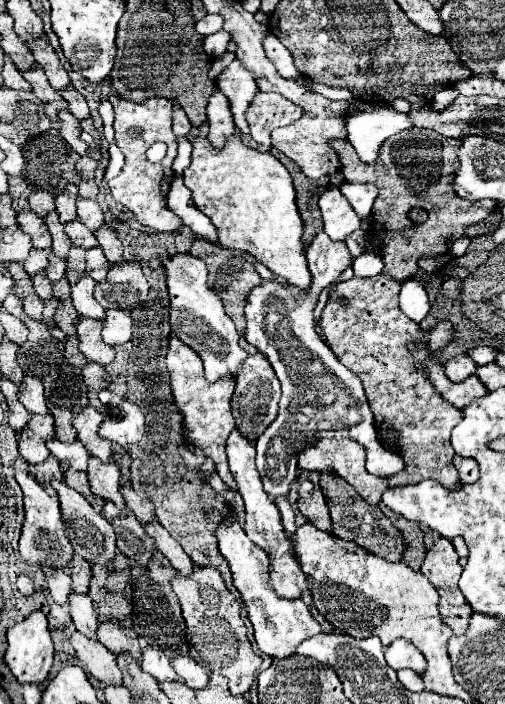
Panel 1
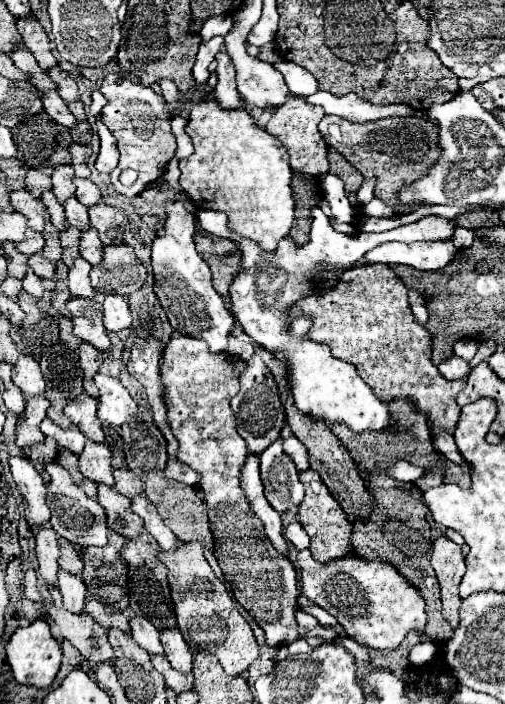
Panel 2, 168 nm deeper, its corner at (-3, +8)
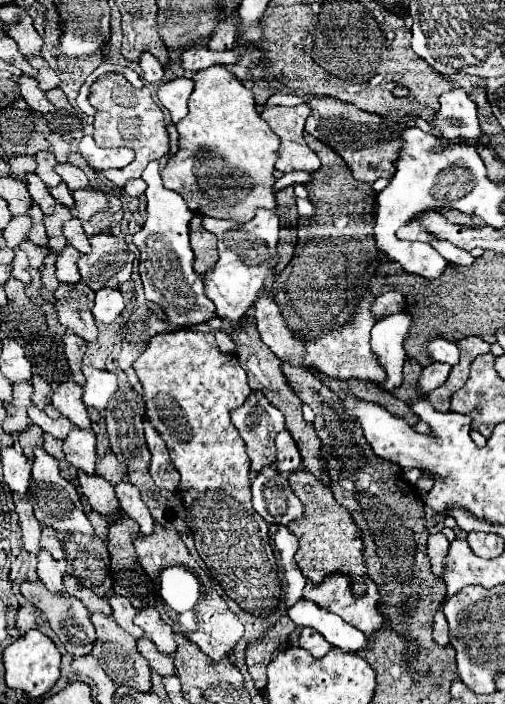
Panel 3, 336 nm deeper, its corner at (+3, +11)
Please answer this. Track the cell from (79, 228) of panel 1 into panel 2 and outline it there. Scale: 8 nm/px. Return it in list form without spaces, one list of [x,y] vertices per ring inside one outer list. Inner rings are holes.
[[[72,196],[66,204],[64,204],[64,210],[66,210],[66,220],[70,226],[86,232],[90,228],[90,222],[88,222],[88,210]]]

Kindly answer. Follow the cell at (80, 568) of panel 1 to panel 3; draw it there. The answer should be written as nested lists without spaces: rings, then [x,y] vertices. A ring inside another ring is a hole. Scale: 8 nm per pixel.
[[[42,527],[42,539],[40,539],[40,545],[42,549],[48,549],[48,553],[54,557],[54,559],[62,559],[62,543],[58,539],[58,533],[50,527]]]

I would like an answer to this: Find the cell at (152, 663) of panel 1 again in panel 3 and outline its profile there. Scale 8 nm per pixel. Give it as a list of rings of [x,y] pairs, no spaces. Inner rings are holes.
[[[108,595],[106,599],[112,605],[112,617],[118,621],[118,625],[124,631],[128,631],[134,639],[140,639],[144,635],[144,631],[132,623],[132,619],[136,615],[136,609],[132,607],[132,603],[122,595]]]

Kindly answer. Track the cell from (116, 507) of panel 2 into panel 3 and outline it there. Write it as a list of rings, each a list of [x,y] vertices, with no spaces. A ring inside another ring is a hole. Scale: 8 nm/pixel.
[[[78,471],[78,487],[92,505],[92,509],[98,511],[100,515],[114,517],[114,513],[120,511],[120,503],[114,495],[114,487],[106,479]]]

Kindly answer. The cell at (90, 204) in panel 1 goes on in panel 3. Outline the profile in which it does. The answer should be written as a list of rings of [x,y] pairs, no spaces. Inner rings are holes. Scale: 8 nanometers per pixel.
[[[58,163],[54,169],[62,177],[62,181],[68,185],[70,191],[88,187],[88,177],[84,175],[84,171],[80,167],[76,167],[72,163]]]

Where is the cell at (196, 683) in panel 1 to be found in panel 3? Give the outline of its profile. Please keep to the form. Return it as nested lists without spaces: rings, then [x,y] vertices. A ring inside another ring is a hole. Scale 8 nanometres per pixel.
[[[144,607],[136,613],[134,623],[144,631],[144,635],[156,645],[156,649],[164,655],[174,655],[176,653],[176,643],[174,643],[174,631],[160,619],[156,607]]]

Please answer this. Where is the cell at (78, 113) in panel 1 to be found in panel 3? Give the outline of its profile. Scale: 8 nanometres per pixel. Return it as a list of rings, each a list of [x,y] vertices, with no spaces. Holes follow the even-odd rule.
[[[30,55],[30,57],[26,57],[26,61],[38,71],[36,81],[42,91],[50,91],[50,89],[58,87],[58,75],[50,69],[50,65],[40,55]]]

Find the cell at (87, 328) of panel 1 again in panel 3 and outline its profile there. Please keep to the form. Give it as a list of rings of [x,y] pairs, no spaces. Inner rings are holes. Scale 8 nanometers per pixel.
[[[78,281],[78,285],[62,285],[54,291],[56,297],[56,311],[58,321],[72,329],[76,335],[80,335],[86,341],[96,341],[98,329],[96,321],[92,317],[92,305],[94,305],[94,291]]]

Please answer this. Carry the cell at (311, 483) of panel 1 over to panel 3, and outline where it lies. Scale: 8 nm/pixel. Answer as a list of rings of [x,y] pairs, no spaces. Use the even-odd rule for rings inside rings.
[[[296,471],[288,477],[288,483],[294,495],[298,495],[298,499],[306,507],[304,517],[288,525],[288,529],[298,537],[296,563],[300,571],[304,573],[304,577],[312,581],[312,585],[322,583],[324,577],[328,575],[346,573],[348,577],[354,577],[354,595],[362,597],[362,593],[366,593],[366,587],[362,585],[362,577],[366,575],[366,567],[362,561],[362,553],[364,553],[362,531],[358,529],[350,513],[346,513],[346,509],[342,509],[342,505],[334,501],[330,487],[324,485],[312,473]]]

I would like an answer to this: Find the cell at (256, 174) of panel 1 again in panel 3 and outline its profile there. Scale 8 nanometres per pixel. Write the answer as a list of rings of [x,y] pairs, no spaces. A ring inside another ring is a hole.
[[[212,65],[194,73],[194,91],[188,99],[188,115],[176,123],[178,131],[178,151],[170,155],[168,165],[162,169],[162,181],[166,189],[172,189],[184,197],[188,207],[198,215],[210,215],[216,219],[232,219],[236,223],[246,223],[254,217],[258,207],[276,211],[274,195],[274,163],[278,159],[278,135],[268,129],[266,121],[256,111],[254,93],[244,87],[234,73],[224,65]]]

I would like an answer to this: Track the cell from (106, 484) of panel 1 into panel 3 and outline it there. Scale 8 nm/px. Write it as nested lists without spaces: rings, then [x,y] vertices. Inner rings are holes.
[[[72,427],[68,437],[64,439],[64,447],[62,447],[66,461],[72,463],[74,467],[86,471],[86,473],[94,473],[94,465],[96,465],[96,437],[90,429],[78,429]]]

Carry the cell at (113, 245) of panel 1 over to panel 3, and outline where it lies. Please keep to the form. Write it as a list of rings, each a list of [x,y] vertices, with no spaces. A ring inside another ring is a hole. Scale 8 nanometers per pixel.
[[[94,187],[72,191],[76,217],[82,221],[86,235],[110,233],[122,221],[122,203],[116,195],[106,195]]]

